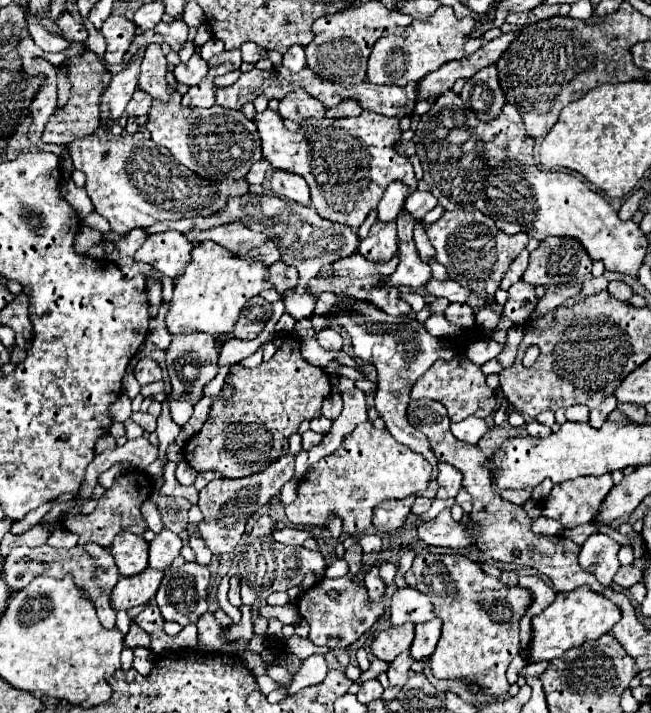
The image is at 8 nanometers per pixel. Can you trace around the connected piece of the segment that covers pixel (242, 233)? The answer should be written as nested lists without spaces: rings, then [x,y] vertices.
[[[223,224],[209,230],[189,230],[185,232],[185,236],[187,240],[191,240],[191,244],[211,240],[227,248],[235,256],[241,256],[245,260],[257,260],[263,266],[271,266],[281,258],[279,250],[265,234],[253,232],[243,224]]]

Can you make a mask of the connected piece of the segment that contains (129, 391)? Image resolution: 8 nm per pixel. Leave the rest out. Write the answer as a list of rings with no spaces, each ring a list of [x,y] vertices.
[[[129,370],[129,372],[125,374],[125,378],[123,378],[123,390],[125,390],[125,394],[127,394],[129,398],[135,398],[135,396],[139,394],[139,388],[141,388],[141,386],[137,384],[133,372]]]

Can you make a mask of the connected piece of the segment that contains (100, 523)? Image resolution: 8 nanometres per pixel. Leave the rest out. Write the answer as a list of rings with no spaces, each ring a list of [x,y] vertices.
[[[129,470],[125,474],[119,474],[115,478],[113,488],[105,490],[103,496],[97,500],[97,506],[95,506],[95,510],[91,514],[85,514],[85,516],[65,516],[63,518],[63,528],[79,536],[79,546],[93,542],[93,544],[99,544],[103,548],[109,548],[113,544],[113,538],[119,532],[125,532],[125,530],[143,536],[143,532],[147,530],[147,524],[145,524],[139,508],[149,498],[151,492],[153,492],[153,484],[149,482],[145,472]]]

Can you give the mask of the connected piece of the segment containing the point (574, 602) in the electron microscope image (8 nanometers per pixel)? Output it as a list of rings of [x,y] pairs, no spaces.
[[[589,588],[559,592],[555,600],[539,616],[531,620],[533,638],[529,644],[529,662],[541,662],[541,660],[549,662],[565,654],[569,648],[577,648],[587,640],[597,640],[599,636],[607,634],[617,620],[619,620],[619,608],[615,608],[611,600],[591,592]]]

